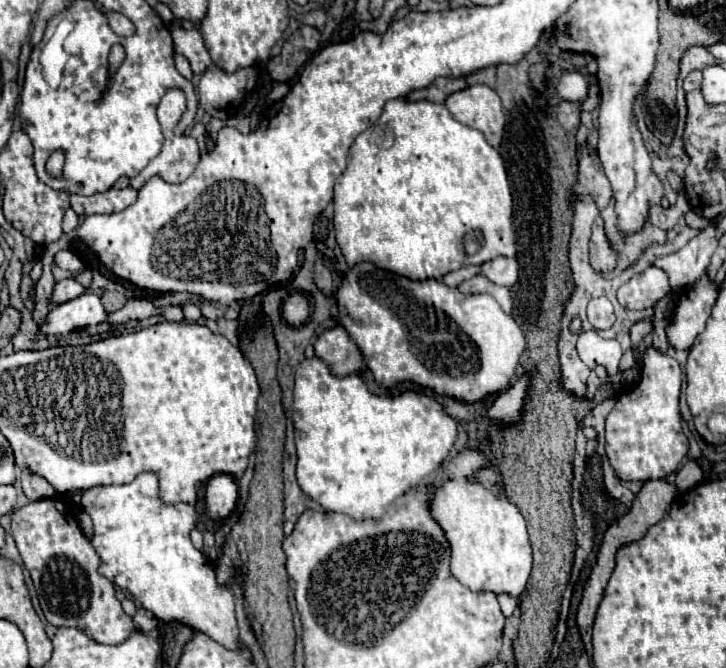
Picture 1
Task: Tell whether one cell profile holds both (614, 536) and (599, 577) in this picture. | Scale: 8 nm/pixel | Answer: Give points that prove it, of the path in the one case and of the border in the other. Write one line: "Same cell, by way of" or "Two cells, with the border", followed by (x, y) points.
Same cell, by way of (607, 557)

